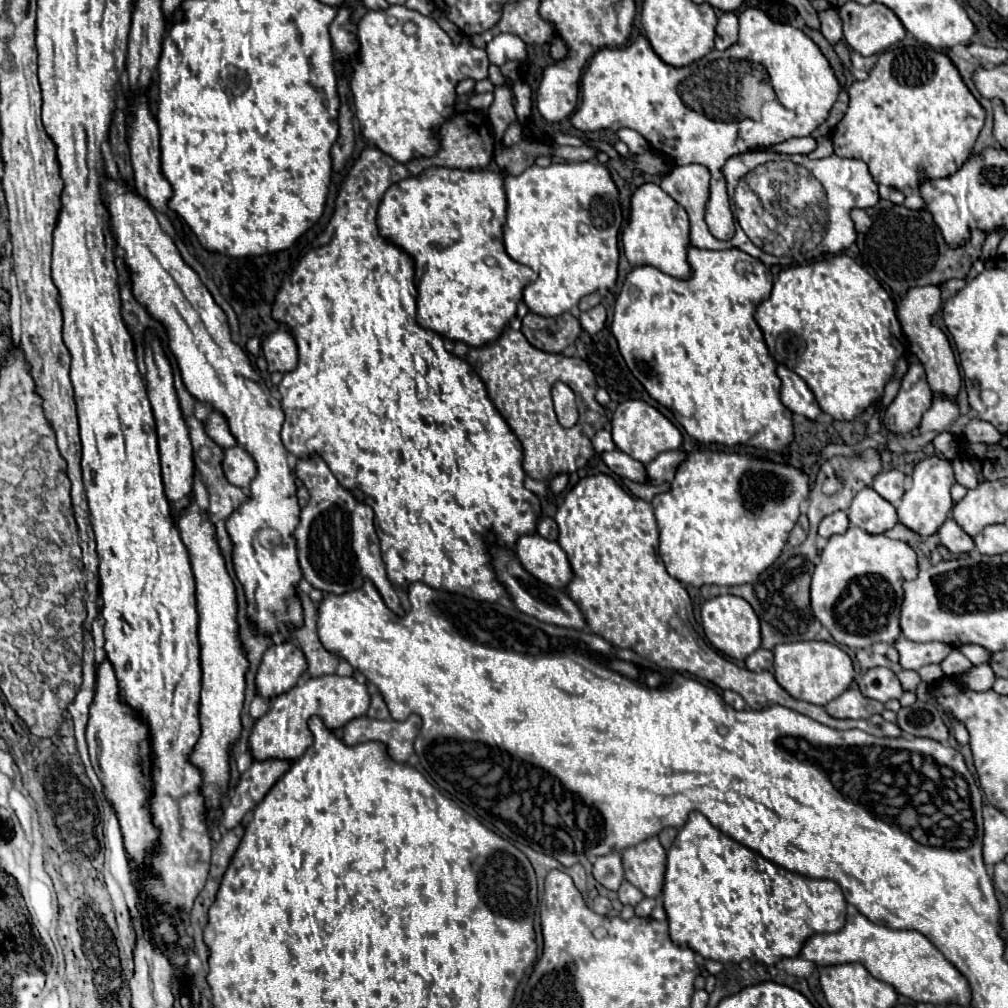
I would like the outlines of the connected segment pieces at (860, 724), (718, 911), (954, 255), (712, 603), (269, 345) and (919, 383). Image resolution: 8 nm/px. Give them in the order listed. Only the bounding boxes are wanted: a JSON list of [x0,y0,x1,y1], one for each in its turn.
[[555,475,901,737],[663,811,847,965],[851,199,985,295],[701,595,761,661],[263,329,297,373],[883,361,933,435]]

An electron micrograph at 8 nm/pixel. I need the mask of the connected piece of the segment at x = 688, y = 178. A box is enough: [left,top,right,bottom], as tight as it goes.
[661,165,779,265]

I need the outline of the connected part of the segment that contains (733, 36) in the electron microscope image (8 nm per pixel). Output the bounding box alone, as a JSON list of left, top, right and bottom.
[715,13,739,51]

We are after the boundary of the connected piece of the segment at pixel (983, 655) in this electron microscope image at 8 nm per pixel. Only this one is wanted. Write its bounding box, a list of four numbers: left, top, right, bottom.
[959,645,989,665]

